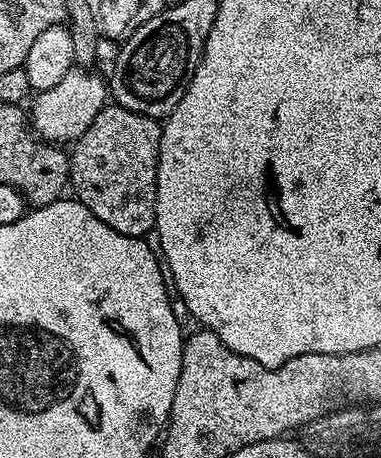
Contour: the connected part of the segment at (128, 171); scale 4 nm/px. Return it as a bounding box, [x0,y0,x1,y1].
[68,104,162,238]

